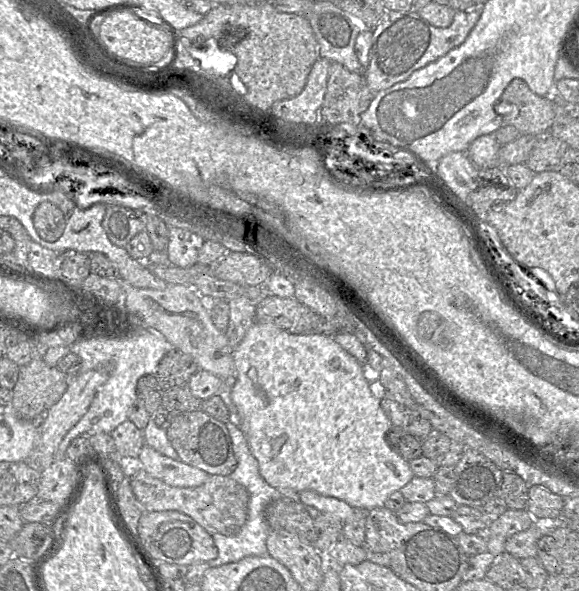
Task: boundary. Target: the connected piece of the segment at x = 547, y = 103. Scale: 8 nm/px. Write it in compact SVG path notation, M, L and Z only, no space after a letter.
M513 79L495 103L503 125L513 125L521 135L546 134L556 117L556 99L532 92L527 83Z

